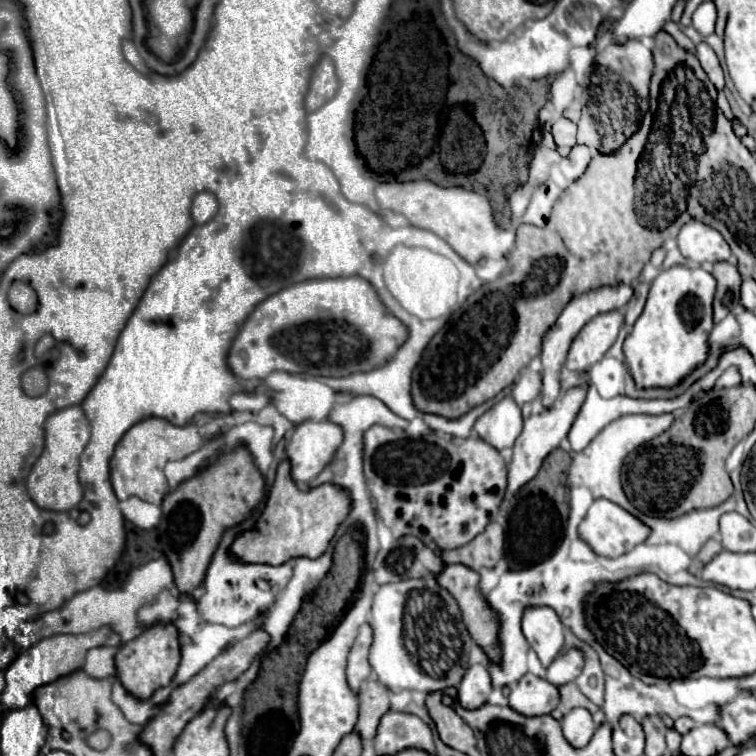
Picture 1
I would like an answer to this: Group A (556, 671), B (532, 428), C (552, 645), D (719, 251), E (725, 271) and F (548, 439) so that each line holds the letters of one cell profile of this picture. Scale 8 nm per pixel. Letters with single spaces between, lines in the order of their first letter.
A
B F
C
D
E

